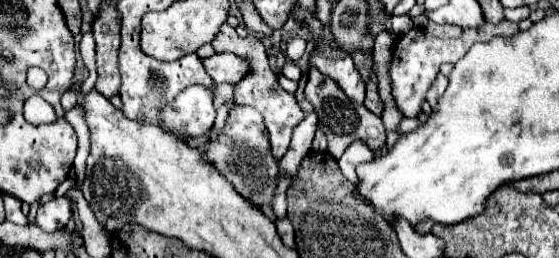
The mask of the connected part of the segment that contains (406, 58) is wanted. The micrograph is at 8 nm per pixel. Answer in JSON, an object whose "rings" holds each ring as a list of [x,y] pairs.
{"rings":[[[501,20],[499,24],[483,24],[479,28],[465,28],[461,38],[437,38],[425,30],[411,28],[409,32],[401,34],[395,48],[393,48],[393,58],[389,62],[389,78],[391,78],[391,96],[395,100],[397,110],[403,116],[417,118],[421,112],[421,104],[425,102],[425,94],[439,74],[439,66],[443,62],[457,62],[463,58],[463,54],[475,44],[475,42],[489,42],[495,36],[513,36],[519,32],[519,26],[507,20]]]}

